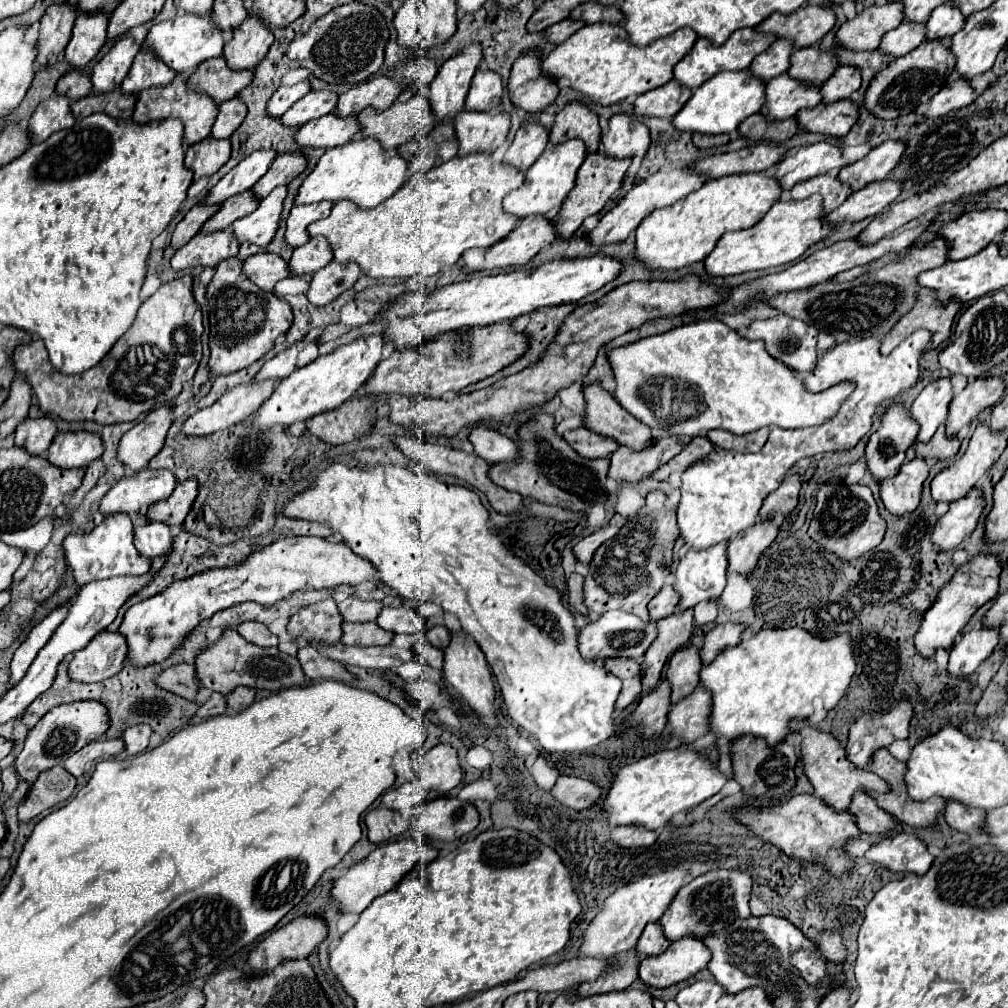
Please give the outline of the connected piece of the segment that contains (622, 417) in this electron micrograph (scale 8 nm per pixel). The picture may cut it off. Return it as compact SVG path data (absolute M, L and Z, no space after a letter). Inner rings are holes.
M589 384L583 388L587 402L587 420L585 426L605 438L617 440L621 446L633 450L645 450L655 444L651 428L637 418L633 418L613 394L601 388L601 384Z

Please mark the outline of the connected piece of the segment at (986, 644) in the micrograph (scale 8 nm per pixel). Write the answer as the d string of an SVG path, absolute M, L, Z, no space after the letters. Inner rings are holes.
M971 630L967 632L959 644L955 644L949 652L949 678L967 678L977 666L989 658L999 642L999 630Z

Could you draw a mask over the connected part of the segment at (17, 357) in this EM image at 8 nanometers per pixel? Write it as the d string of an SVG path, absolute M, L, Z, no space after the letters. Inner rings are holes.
M183 276L163 284L141 304L131 328L115 342L99 366L77 376L63 376L53 370L41 340L19 346L13 354L13 366L31 384L43 414L55 414L67 422L133 422L141 414L177 398L181 380L193 378L201 358L201 334L201 308L191 294L191 276Z

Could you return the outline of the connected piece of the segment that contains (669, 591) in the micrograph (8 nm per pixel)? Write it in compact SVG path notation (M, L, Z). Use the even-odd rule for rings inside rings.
M663 586L663 588L653 596L653 600L649 602L651 620L661 620L661 618L673 614L677 602L679 602L679 596L675 596L673 588L671 588L671 586Z

